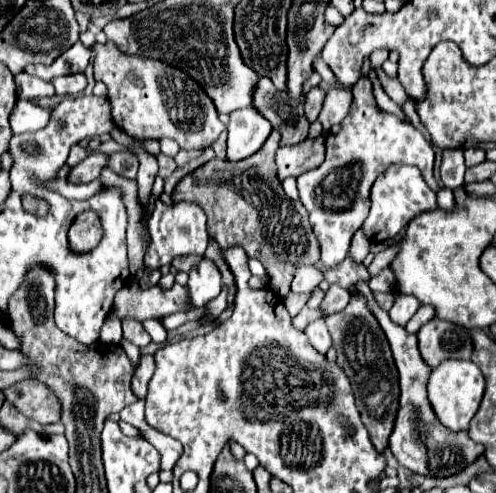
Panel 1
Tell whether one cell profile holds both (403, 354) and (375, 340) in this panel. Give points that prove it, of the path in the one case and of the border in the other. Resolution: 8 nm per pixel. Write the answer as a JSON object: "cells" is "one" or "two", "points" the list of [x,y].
{"cells":"two","points":[[351,297],[363,296],[366,299],[368,308],[376,317],[380,328],[382,328],[388,339],[399,374],[399,389],[401,390],[399,409]]}

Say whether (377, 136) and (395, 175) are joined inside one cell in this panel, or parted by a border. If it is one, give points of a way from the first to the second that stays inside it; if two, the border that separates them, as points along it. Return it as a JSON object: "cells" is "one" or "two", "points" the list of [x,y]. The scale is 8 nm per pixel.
{"cells":"two","points":[[361,229],[370,211],[372,186],[376,178],[386,173],[390,166],[417,166],[426,184],[432,190],[437,191]]}

